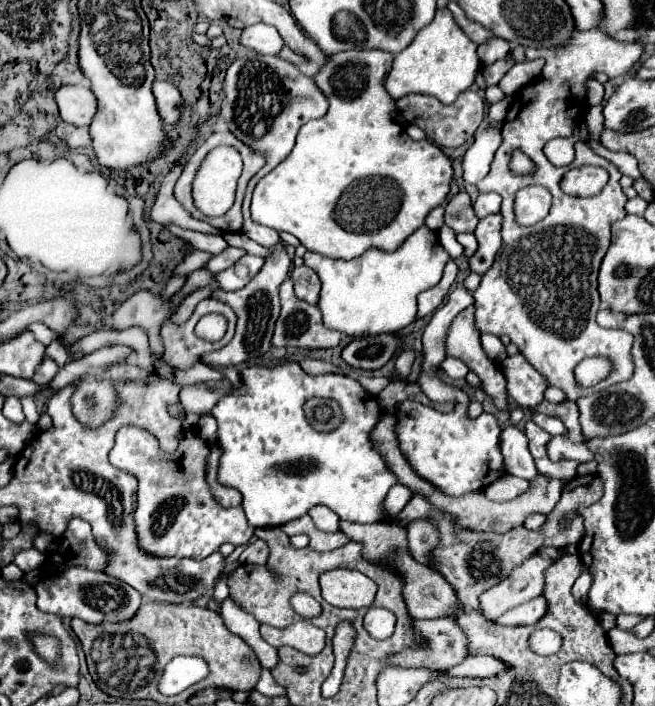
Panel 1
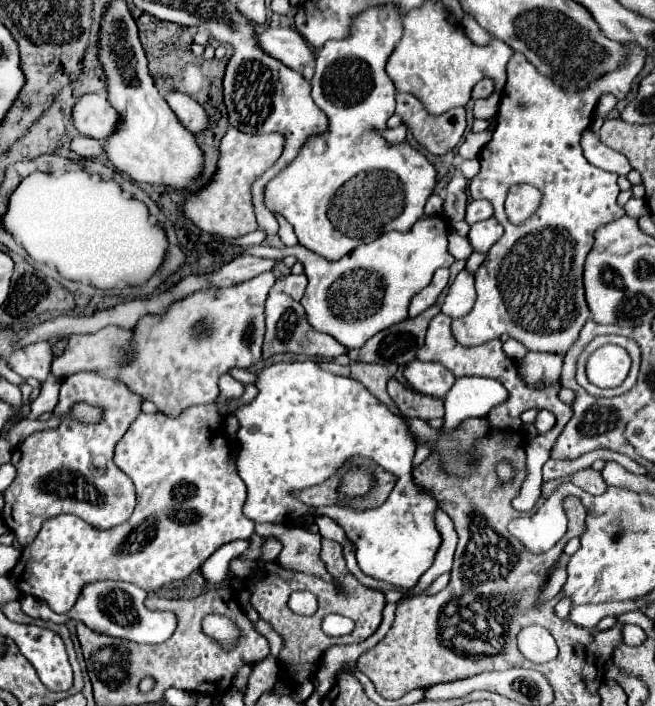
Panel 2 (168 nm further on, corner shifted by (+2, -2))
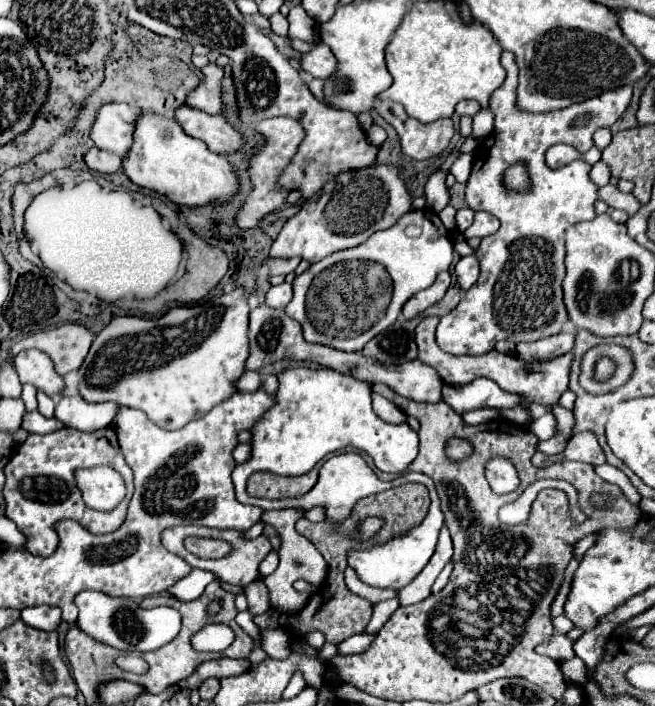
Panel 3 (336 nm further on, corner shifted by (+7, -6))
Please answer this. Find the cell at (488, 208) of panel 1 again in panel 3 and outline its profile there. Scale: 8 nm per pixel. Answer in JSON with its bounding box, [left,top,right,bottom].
[456,208,474,232]

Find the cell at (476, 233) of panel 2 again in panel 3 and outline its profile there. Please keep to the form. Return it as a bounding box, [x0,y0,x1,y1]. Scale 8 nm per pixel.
[464,212,500,240]

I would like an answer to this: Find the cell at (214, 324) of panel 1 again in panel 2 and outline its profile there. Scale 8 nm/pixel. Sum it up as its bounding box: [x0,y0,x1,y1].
[117,272,275,416]

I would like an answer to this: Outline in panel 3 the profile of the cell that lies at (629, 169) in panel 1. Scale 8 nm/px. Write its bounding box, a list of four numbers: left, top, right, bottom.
[592,162,610,186]

